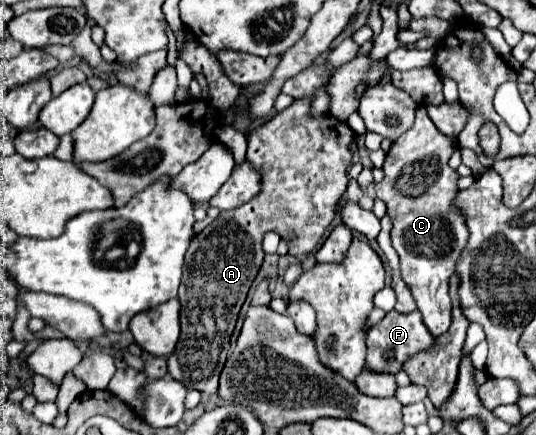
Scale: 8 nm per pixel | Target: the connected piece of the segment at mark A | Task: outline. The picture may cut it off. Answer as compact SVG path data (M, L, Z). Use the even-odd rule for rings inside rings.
M294 100L292 106L288 106L286 110L278 112L272 120L252 130L252 134L248 136L246 160L260 172L262 190L250 202L230 212L220 212L216 222L212 222L198 236L192 238L190 248L186 252L184 276L182 276L180 294L178 294L178 300L182 304L182 310L180 310L182 334L180 334L176 350L168 358L170 376L182 382L186 388L194 388L202 392L204 396L214 394L218 390L218 378L226 362L230 336L234 332L238 312L264 260L262 236L268 230L274 230L280 236L292 236L294 238L290 246L292 256L310 254L318 246L326 228L334 220L334 214L338 212L338 200L344 194L346 184L348 184L346 172L352 164L352 152L348 150L348 144L354 140L354 136L356 134L342 120L336 120L334 116L326 114L320 118L310 118L306 100Z

